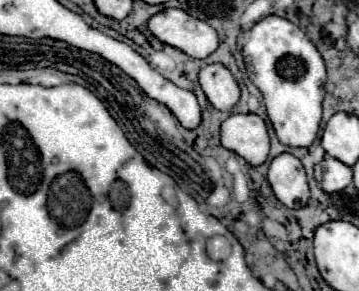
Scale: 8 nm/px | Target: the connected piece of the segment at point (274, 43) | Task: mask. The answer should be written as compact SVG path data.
M267 16L249 30L249 40L243 46L243 56L247 62L251 82L261 90L265 98L267 114L275 128L277 138L287 146L309 146L317 138L317 132L319 132L321 102L325 96L325 88L323 88L325 86L325 62L319 50L313 46L313 42L305 36L305 32L297 24L289 22L287 18Z

